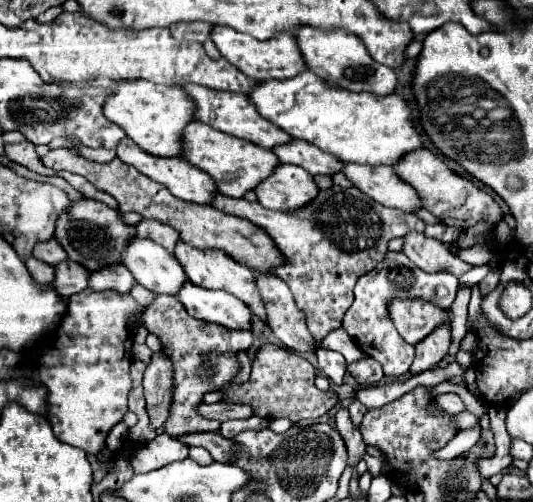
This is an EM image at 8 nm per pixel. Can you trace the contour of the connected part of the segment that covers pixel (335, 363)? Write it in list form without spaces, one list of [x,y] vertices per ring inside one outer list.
[[[319,348],[317,350],[317,360],[319,360],[319,370],[335,384],[343,382],[345,376],[345,358],[339,352]]]

